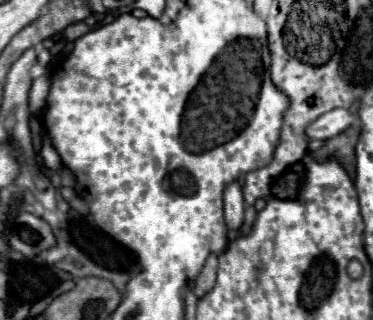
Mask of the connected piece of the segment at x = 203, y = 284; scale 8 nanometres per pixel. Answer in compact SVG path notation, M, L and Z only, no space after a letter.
M210 255L210 257L208 257L208 261L206 261L206 265L202 267L202 271L200 271L198 279L196 279L194 293L196 293L196 297L198 297L198 299L200 299L200 297L204 297L204 295L212 289L214 281L216 281L216 269L218 269L218 257L216 257L216 255Z

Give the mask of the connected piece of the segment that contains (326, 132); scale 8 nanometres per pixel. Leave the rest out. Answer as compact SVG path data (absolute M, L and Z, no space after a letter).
M332 109L312 125L308 125L306 133L310 139L330 139L338 133L346 131L354 123L354 115L348 109Z

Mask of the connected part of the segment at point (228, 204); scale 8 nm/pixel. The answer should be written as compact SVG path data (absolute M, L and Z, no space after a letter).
M232 183L224 191L224 219L228 229L240 229L244 221L244 197L238 183Z

